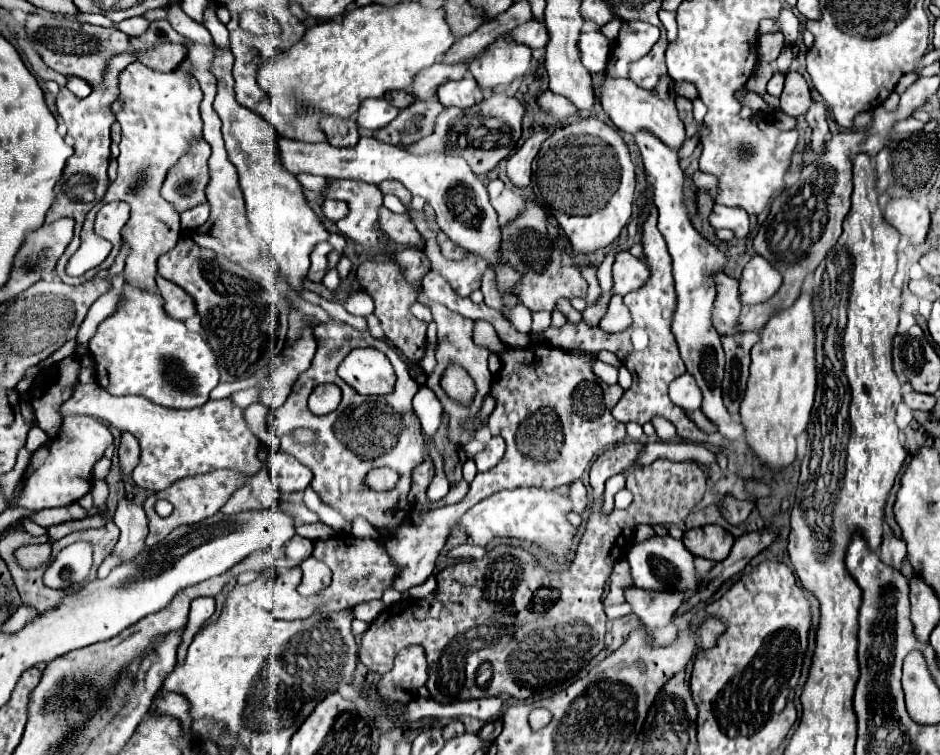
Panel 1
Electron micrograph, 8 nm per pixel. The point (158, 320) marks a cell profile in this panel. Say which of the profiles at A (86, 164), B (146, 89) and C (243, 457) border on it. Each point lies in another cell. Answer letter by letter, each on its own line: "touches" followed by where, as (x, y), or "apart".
A: apart
B: touches (139, 286)
C: touches (148, 399)

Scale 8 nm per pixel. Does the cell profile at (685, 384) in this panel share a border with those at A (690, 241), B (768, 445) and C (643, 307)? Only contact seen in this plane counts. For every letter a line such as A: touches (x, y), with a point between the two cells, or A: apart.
A: touches (696, 384)
B: apart
C: touches (670, 397)

